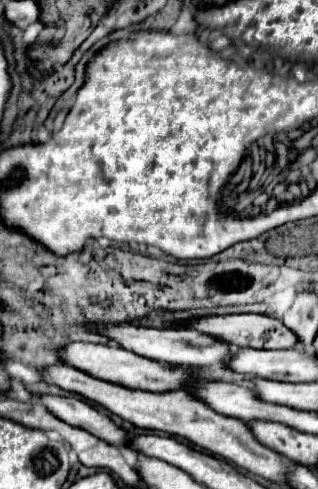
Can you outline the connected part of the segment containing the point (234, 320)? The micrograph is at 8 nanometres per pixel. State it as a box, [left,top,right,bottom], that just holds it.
[192,314,298,348]

